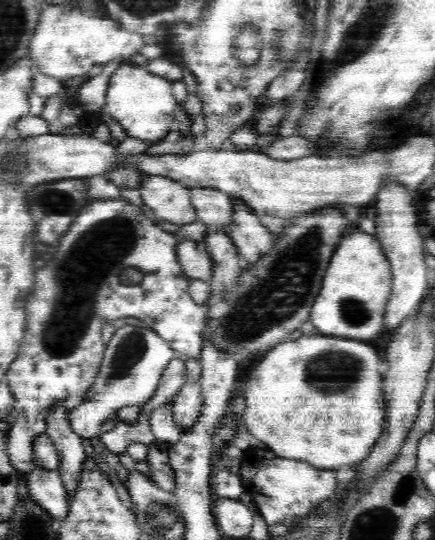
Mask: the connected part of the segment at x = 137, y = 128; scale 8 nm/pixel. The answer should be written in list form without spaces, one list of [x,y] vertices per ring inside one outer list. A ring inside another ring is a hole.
[[[122,60],[110,77],[104,107],[108,115],[120,123],[127,137],[154,145],[170,138],[175,131],[174,113],[178,104],[171,90],[171,80],[150,73],[145,66]]]

